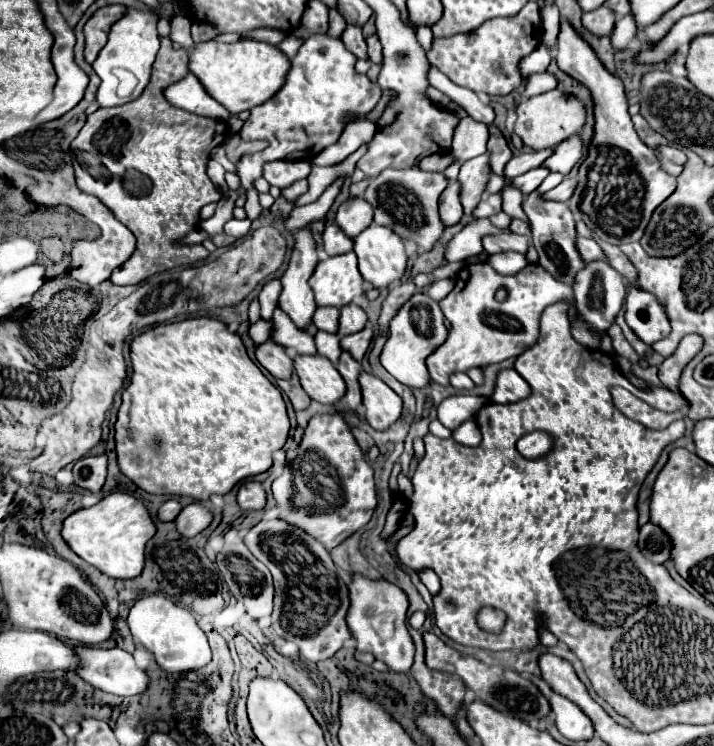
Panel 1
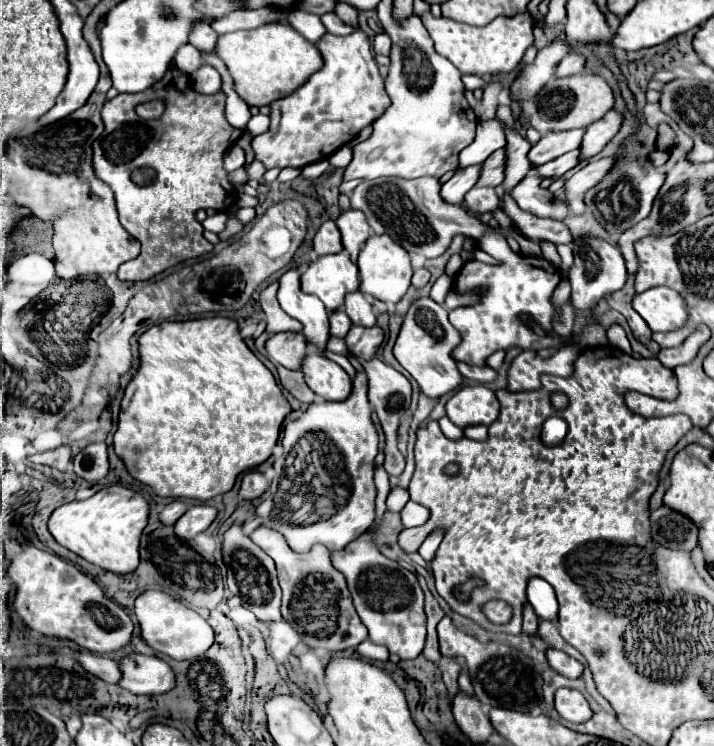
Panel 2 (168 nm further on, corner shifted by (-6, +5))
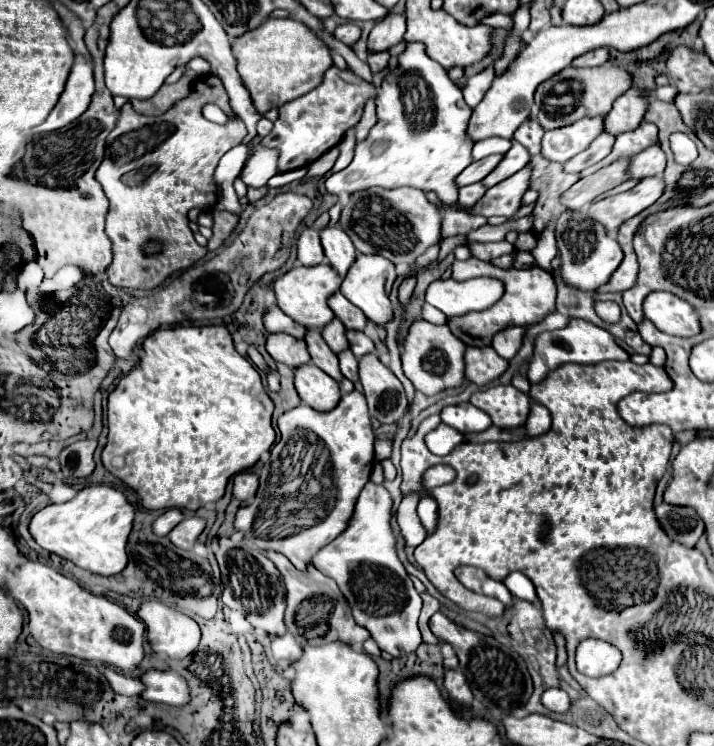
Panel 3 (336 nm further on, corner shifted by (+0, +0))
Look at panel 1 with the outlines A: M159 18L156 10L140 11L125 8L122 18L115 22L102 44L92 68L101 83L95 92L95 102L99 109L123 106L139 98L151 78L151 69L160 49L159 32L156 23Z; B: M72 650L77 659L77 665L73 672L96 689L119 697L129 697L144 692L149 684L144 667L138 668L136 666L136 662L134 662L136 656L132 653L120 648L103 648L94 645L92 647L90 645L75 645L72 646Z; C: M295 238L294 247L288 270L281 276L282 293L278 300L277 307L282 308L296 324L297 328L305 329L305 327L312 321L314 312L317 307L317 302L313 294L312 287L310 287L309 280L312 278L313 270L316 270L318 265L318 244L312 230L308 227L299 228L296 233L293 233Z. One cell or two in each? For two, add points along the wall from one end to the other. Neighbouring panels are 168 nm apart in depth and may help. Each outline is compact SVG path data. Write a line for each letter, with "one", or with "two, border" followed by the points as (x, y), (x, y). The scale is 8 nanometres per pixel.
A: one
B: one
C: one

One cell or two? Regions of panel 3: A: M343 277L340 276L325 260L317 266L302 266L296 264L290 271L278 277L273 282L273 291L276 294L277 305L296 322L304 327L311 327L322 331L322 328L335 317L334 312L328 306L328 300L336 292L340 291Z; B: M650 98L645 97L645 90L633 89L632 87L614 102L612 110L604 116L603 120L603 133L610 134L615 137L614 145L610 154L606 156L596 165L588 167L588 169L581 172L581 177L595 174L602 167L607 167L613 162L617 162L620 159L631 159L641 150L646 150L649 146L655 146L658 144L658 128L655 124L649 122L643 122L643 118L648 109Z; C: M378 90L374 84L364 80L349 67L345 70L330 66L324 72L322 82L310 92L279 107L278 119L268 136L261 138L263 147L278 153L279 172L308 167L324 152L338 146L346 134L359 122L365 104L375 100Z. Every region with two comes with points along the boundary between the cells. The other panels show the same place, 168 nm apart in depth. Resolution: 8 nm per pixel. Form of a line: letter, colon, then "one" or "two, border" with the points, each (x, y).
A: one
B: two, border (642, 122), (634, 129), (625, 131), (615, 137)
C: one

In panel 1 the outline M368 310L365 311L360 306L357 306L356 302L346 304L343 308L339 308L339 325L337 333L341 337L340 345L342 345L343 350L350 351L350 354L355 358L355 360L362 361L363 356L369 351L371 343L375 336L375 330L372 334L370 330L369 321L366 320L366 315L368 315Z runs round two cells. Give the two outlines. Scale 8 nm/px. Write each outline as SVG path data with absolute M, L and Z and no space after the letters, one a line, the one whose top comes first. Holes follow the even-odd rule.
M356 302L346 304L343 308L339 308L339 325L337 333L339 337L354 334L362 330L365 325L369 324L366 320L368 310L365 311Z
M367 324L359 332L341 337L340 345L342 345L343 350L350 351L355 360L362 361L363 356L371 347L375 330L373 328L374 333L372 334L370 327L370 324Z

